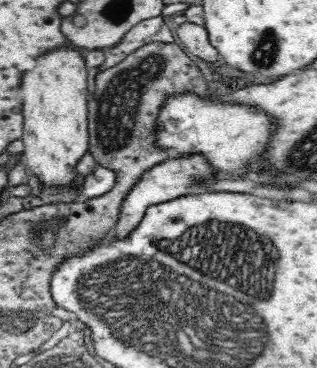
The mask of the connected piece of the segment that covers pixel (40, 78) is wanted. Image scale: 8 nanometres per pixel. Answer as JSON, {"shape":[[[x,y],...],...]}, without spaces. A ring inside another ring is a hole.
{"shape":[[[60,47],[56,51],[48,51],[40,57],[36,57],[36,67],[32,71],[24,73],[22,79],[22,97],[24,97],[24,153],[22,153],[22,163],[26,169],[46,185],[54,187],[64,187],[72,185],[74,187],[74,177],[78,175],[76,165],[84,155],[90,151],[90,131],[88,131],[88,89],[86,89],[86,79],[88,77],[88,65],[84,61],[82,49],[70,49],[70,47]]]}

